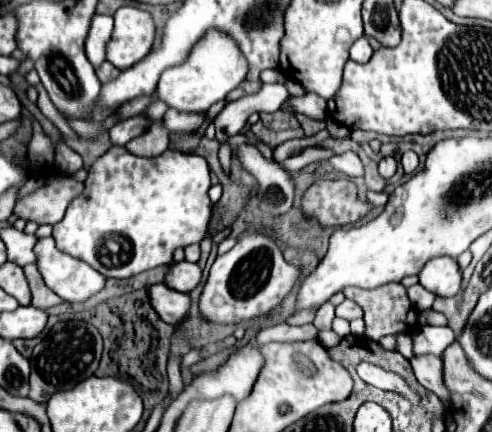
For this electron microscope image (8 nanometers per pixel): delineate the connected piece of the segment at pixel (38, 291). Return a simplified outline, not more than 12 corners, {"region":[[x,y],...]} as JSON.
{"region":[[37,265],[23,267],[31,305],[39,309],[63,303],[45,287]]}

